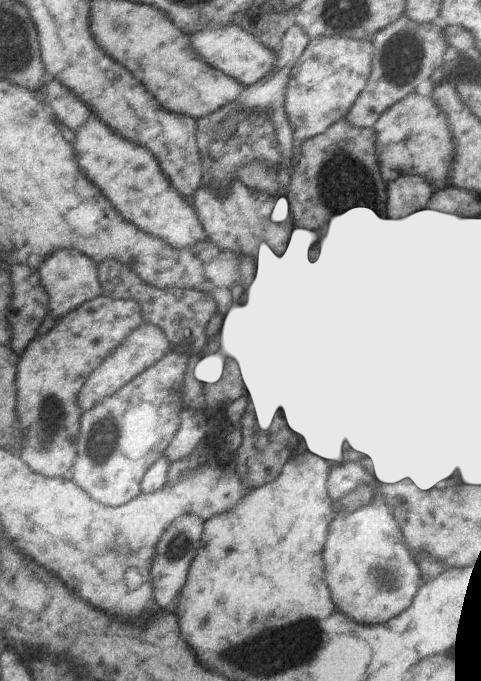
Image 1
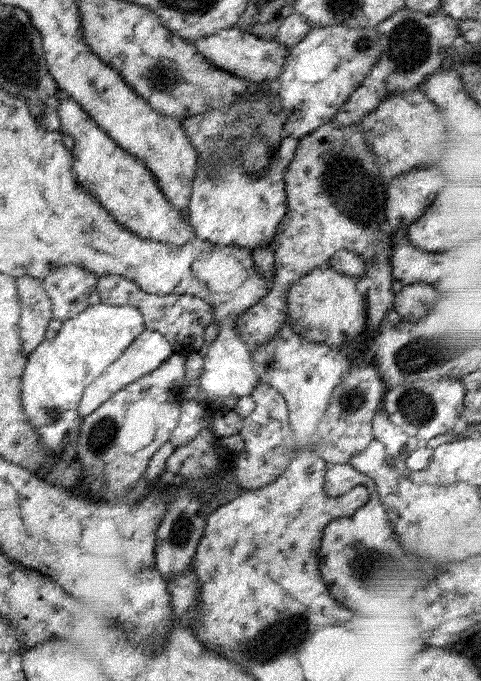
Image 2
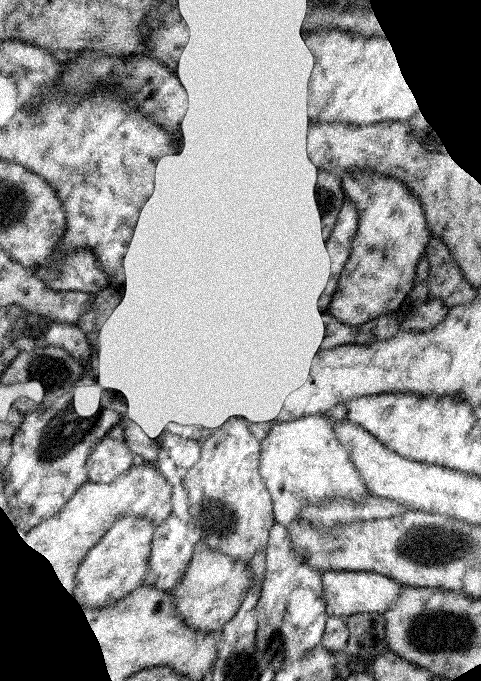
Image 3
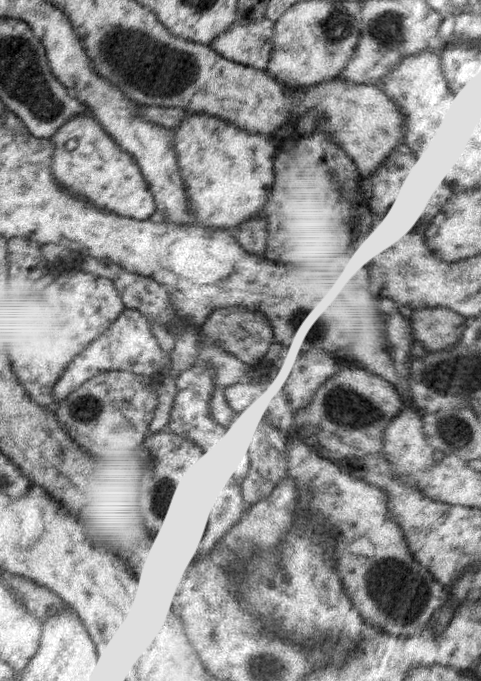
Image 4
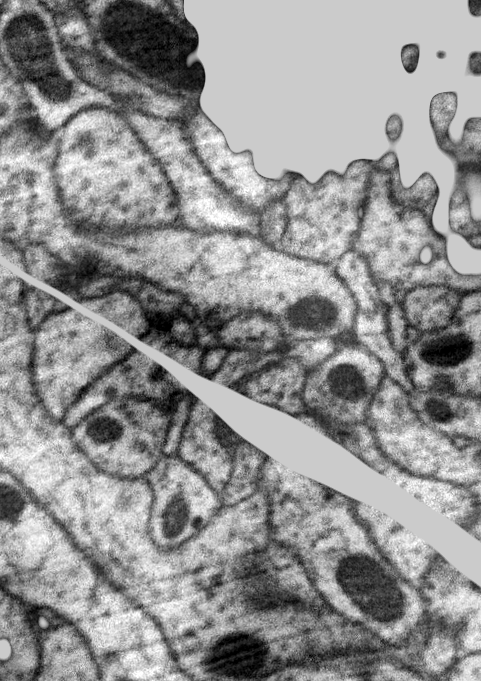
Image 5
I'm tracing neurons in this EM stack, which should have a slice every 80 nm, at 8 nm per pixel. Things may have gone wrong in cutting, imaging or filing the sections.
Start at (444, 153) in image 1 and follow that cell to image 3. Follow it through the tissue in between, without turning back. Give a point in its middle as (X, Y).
(214, 588)

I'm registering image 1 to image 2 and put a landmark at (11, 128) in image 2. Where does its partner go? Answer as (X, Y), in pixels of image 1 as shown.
(10, 121)

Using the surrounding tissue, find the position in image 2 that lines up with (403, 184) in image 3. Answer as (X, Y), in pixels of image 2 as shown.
(26, 403)

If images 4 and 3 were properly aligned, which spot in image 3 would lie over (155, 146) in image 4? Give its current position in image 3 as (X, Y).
(389, 473)

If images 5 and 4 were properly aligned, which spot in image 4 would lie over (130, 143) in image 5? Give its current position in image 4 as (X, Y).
(113, 149)

